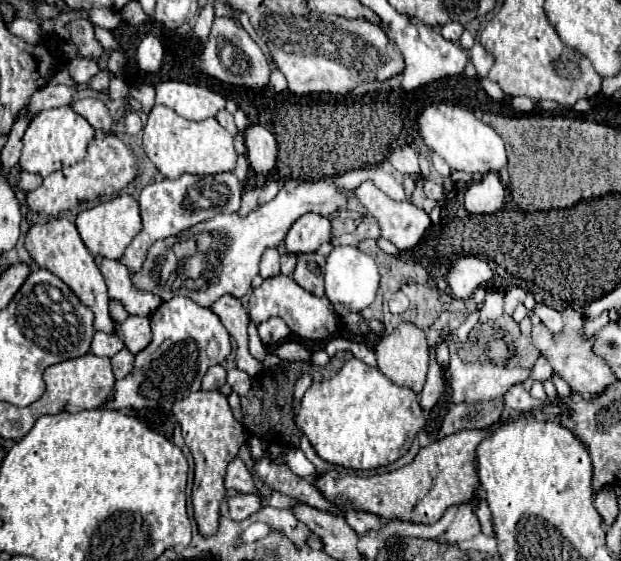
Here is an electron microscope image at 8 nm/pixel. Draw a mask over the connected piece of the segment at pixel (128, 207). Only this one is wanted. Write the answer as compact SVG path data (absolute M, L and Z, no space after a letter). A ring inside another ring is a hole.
M119 195L107 203L101 203L89 211L77 215L77 231L85 243L85 247L93 255L101 255L105 259L121 259L133 237L141 231L139 203L131 195Z

